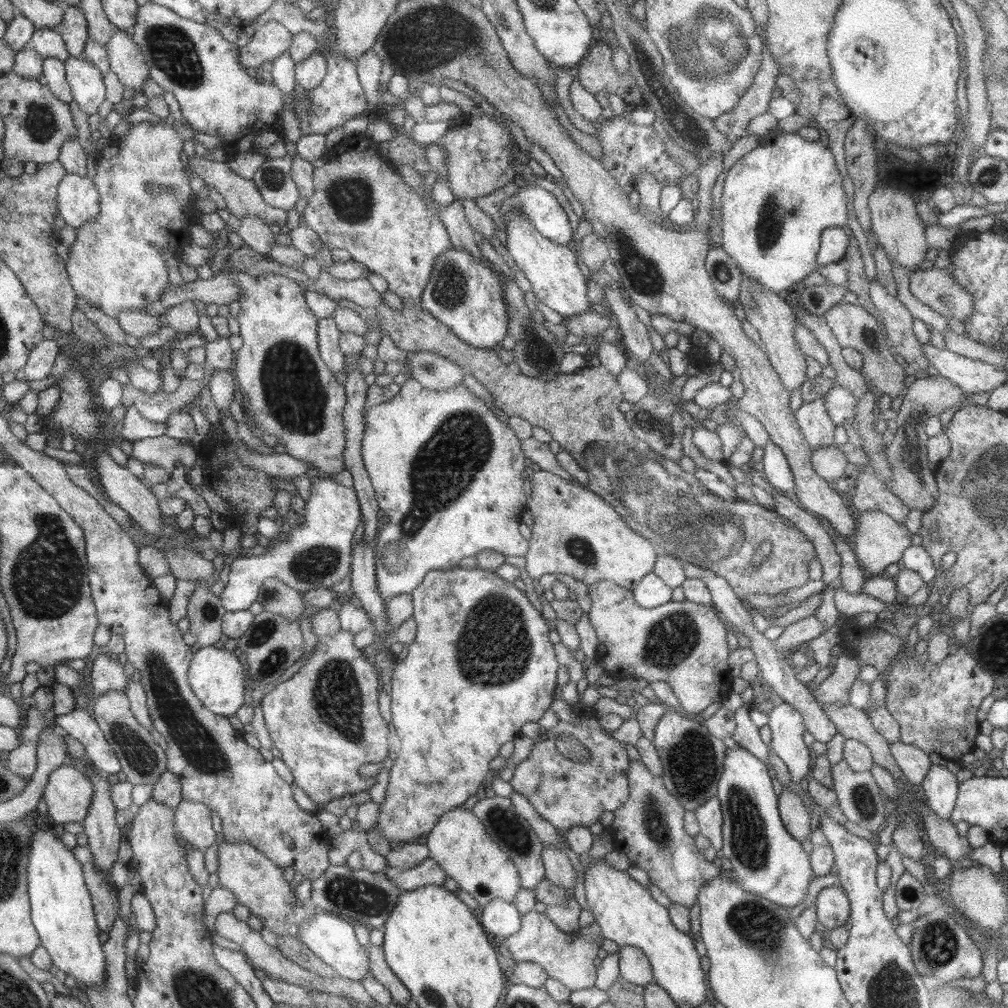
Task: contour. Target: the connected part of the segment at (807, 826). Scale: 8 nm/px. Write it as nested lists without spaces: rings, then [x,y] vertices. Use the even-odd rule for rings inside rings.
[[[794,784],[784,787],[778,795],[778,810],[786,830],[798,841],[804,842],[811,833],[811,816],[804,806]]]

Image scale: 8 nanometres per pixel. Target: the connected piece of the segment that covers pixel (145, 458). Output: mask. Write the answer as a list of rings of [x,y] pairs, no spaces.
[[[165,435],[132,442],[132,457],[141,463],[164,468],[172,474],[177,462],[190,469],[190,466],[197,462],[199,455],[190,445]]]

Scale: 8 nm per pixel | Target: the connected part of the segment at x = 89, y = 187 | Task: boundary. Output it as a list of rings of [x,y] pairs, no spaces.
[[[66,173],[57,186],[57,201],[60,216],[76,229],[95,223],[100,212],[99,192],[87,176]]]

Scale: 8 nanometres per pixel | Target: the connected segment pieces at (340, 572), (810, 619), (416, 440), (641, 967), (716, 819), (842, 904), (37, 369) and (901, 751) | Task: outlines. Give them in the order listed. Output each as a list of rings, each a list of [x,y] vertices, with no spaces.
[[[331,476],[325,479],[311,480],[310,498],[305,502],[304,520],[301,525],[294,525],[290,533],[280,533],[277,540],[273,540],[268,551],[263,555],[246,557],[237,556],[231,563],[230,580],[219,596],[222,606],[227,611],[241,611],[249,608],[257,601],[259,589],[268,578],[276,578],[285,586],[301,592],[316,588],[332,588],[350,576],[352,536],[360,522],[361,507],[355,491],[346,485],[336,483]]]
[[[810,615],[784,627],[784,633],[773,643],[780,650],[796,649],[803,642],[809,643],[813,638],[822,634],[824,629],[826,629],[825,624],[818,620],[816,615]]]
[[[408,352],[408,358],[406,360],[406,363],[409,365],[409,375],[408,380],[406,380],[404,383],[401,384],[400,392],[398,392],[391,400],[388,400],[386,402],[382,402],[378,405],[372,406],[370,409],[368,409],[368,413],[366,414],[366,429],[363,433],[363,440],[361,445],[361,456],[363,459],[363,464],[366,468],[366,472],[368,474],[368,478],[370,478],[372,483],[372,488],[374,488],[374,496],[376,498],[376,502],[380,508],[380,511],[382,510],[384,513],[386,513],[386,516],[389,518],[388,524],[384,526],[378,533],[377,539],[376,539],[376,546],[373,549],[374,555],[375,555],[375,568],[376,568],[376,581],[379,585],[379,593],[380,596],[384,600],[390,600],[393,596],[398,596],[399,594],[411,594],[411,592],[424,580],[424,576],[432,571],[432,570],[449,570],[452,568],[457,567],[458,562],[460,560],[463,560],[465,558],[468,558],[468,556],[477,556],[478,553],[482,551],[498,551],[500,554],[504,554],[504,556],[514,556],[514,557],[525,557],[527,555],[529,540],[524,539],[522,535],[520,535],[520,531],[518,531],[518,525],[521,523],[521,514],[522,511],[526,510],[526,494],[524,493],[524,490],[522,489],[522,485],[524,482],[524,478],[526,477],[529,470],[525,468],[526,464],[526,457],[523,454],[521,443],[519,442],[519,439],[516,437],[516,434],[509,428],[506,422],[500,420],[492,411],[491,409],[486,406],[484,401],[480,399],[477,395],[472,393],[467,387],[462,385],[455,386],[454,388],[448,389],[448,390],[430,390],[424,388],[420,382],[418,382],[412,374],[410,374],[410,352]]]
[[[632,946],[620,947],[618,950],[619,976],[636,988],[644,988],[654,982],[652,967],[648,958],[640,948]]]
[[[718,797],[709,798],[694,811],[694,814],[700,827],[700,834],[708,838],[717,851],[720,850],[723,847],[723,814]]]
[[[838,884],[823,888],[816,901],[818,921],[826,929],[834,929],[844,926],[849,922],[850,901],[846,891]]]
[[[43,339],[28,355],[27,363],[23,366],[26,378],[30,380],[42,380],[49,376],[58,351],[56,339]]]
[[[900,740],[889,743],[889,749],[906,780],[912,785],[922,783],[933,763],[929,755],[917,746],[904,744]]]

